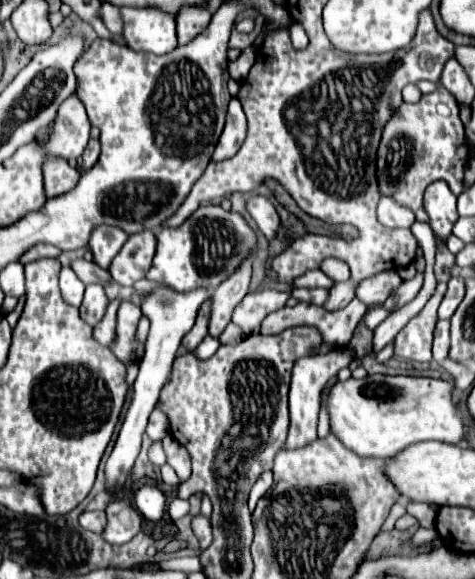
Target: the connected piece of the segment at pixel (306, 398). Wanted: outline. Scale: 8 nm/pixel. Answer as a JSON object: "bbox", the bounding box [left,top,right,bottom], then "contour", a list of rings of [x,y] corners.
{"bbox":[284,349,354,449],"contour":[[[332,349],[326,355],[318,353],[314,357],[298,359],[298,363],[294,365],[292,383],[290,383],[290,429],[288,429],[288,439],[284,443],[284,449],[298,449],[298,447],[306,447],[312,441],[316,441],[320,391],[342,367],[348,367],[353,359],[354,355],[344,349]]]}

